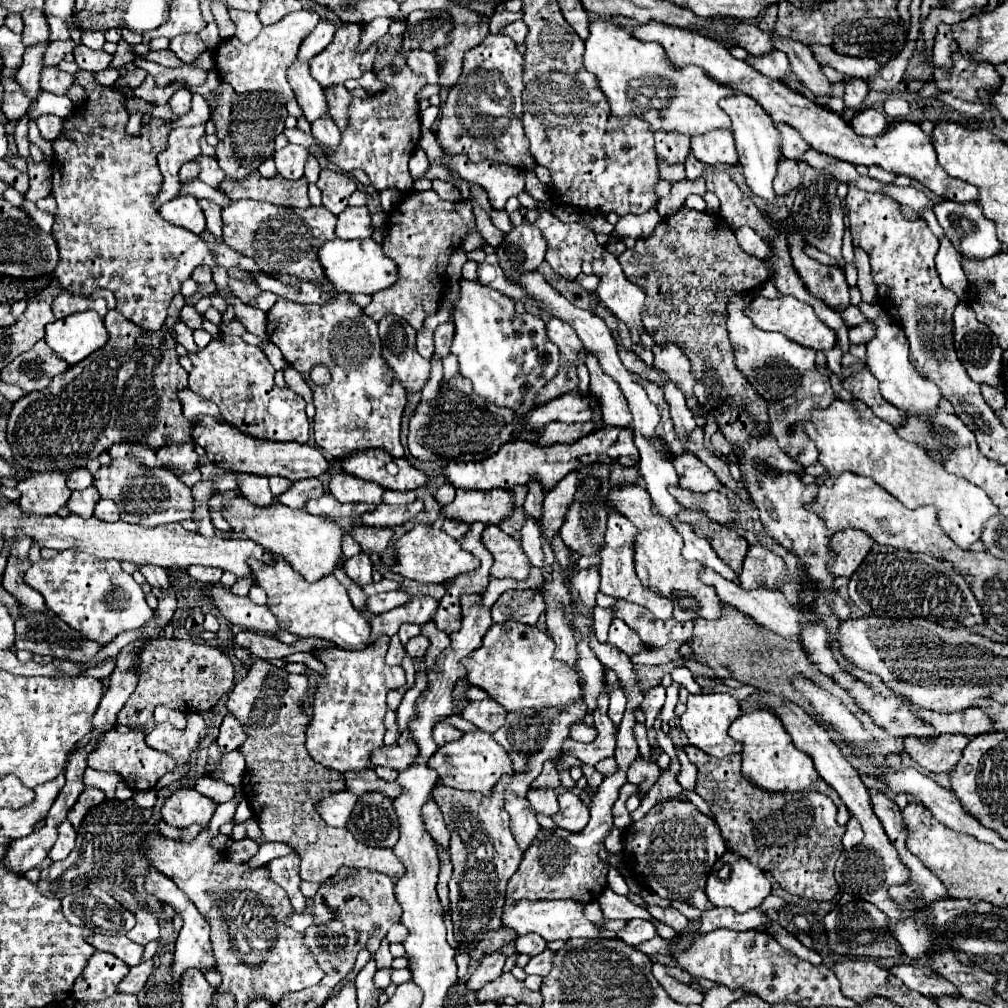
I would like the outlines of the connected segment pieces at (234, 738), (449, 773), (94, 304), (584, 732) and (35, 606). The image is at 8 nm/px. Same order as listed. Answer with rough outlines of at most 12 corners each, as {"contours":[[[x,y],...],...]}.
{"contours":[[[228,714],[216,746],[228,754],[246,740],[242,724]],[[482,730],[438,748],[428,766],[444,786],[490,794],[512,774]],[[62,292],[54,298],[52,310],[58,320],[96,310],[106,316],[106,300]],[[584,722],[574,724],[570,738],[578,742],[592,742],[598,732]],[[8,556],[4,588],[26,608],[44,612],[42,594],[24,582],[30,558]]]}

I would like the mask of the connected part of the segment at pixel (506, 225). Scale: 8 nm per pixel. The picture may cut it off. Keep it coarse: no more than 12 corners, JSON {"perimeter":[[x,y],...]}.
{"perimeter":[[490,210],[490,220],[504,234],[512,230],[504,210]]}

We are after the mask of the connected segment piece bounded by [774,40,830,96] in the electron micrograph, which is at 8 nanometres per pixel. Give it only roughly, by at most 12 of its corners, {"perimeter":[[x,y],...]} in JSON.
{"perimeter":[[774,40],[792,72],[814,94],[828,94],[830,82],[806,44]]}

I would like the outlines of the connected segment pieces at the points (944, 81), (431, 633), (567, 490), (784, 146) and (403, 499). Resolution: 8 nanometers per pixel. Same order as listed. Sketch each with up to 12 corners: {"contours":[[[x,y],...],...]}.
{"contours":[[[954,54],[952,70],[934,70],[942,92],[980,102],[978,90],[994,92],[1000,74],[986,62]],[[434,620],[420,634],[430,640],[424,662],[436,670],[436,658],[450,644],[448,634],[436,628]],[[576,474],[562,478],[544,500],[542,549],[553,566],[550,539],[576,492]],[[776,124],[780,150],[786,158],[802,160],[808,144],[788,124]],[[384,492],[384,504],[406,504],[416,492]]]}

